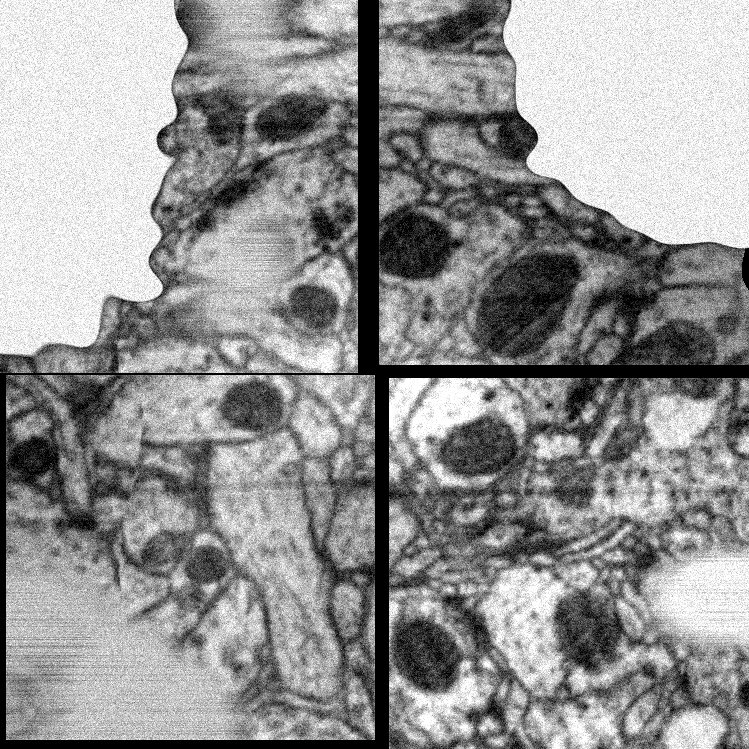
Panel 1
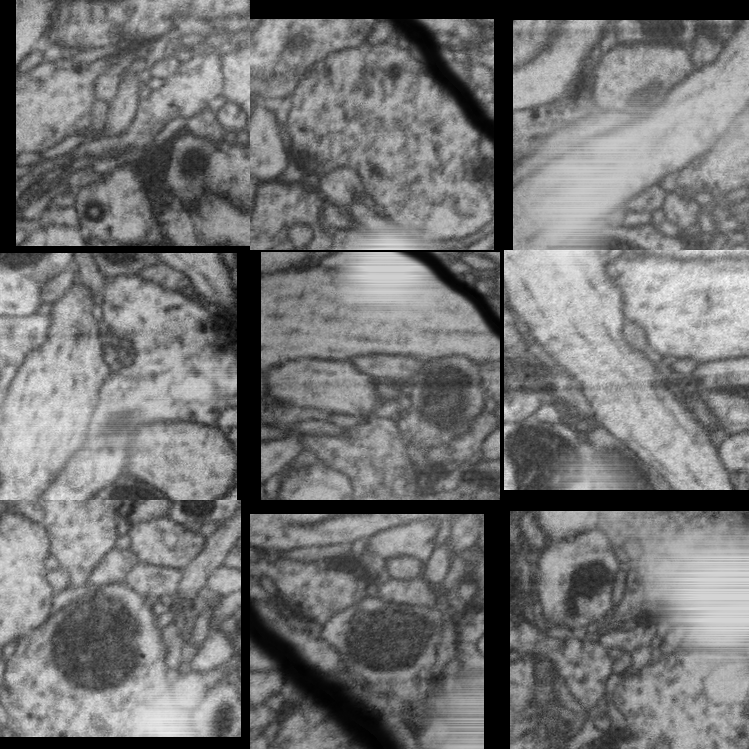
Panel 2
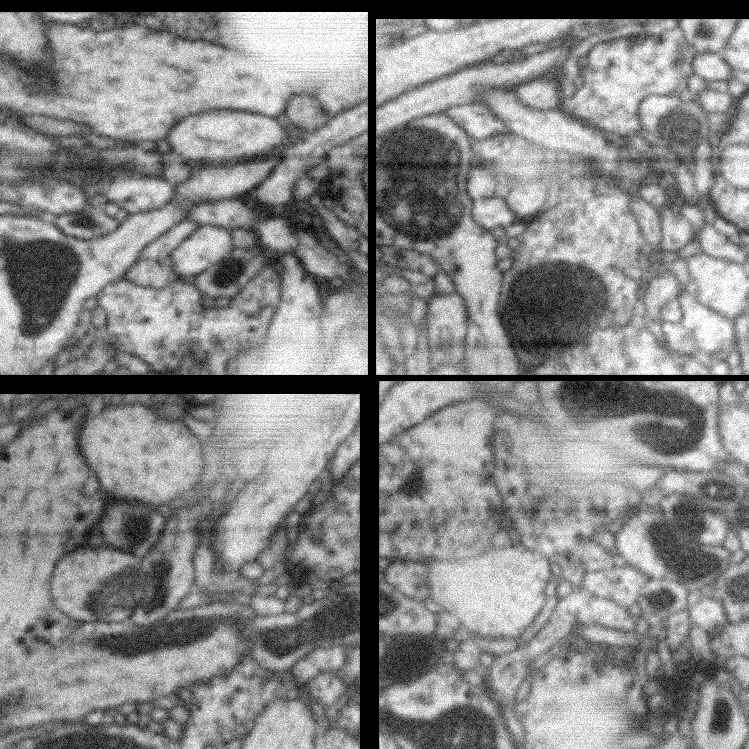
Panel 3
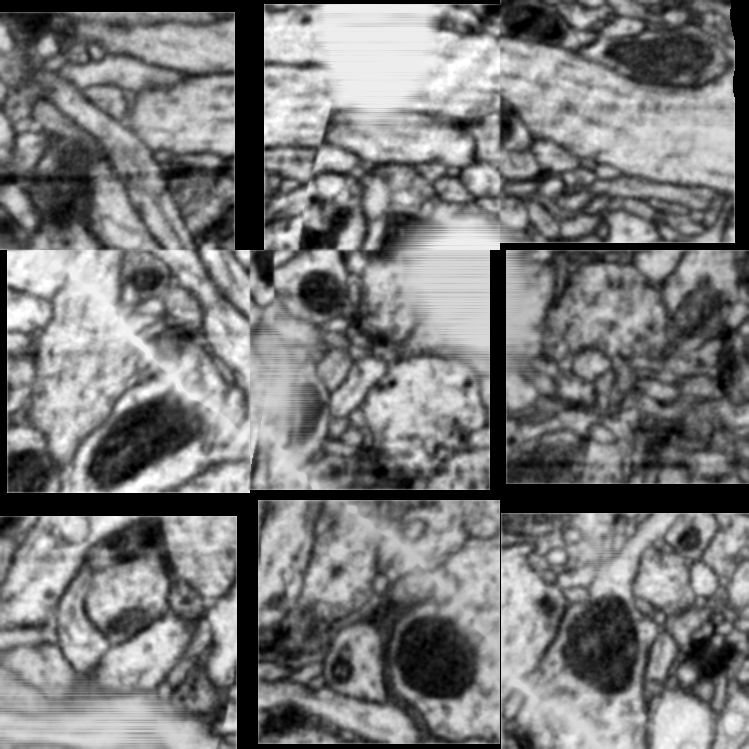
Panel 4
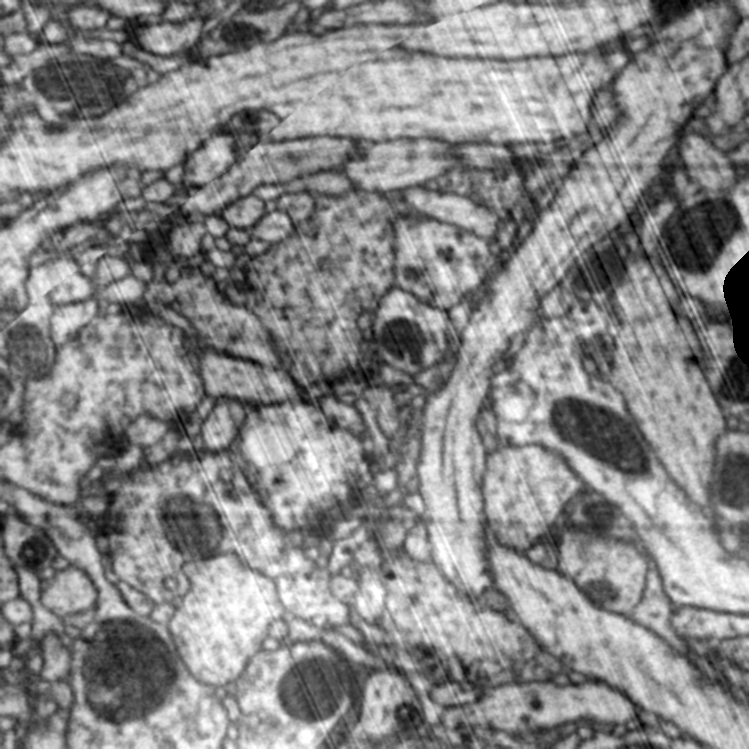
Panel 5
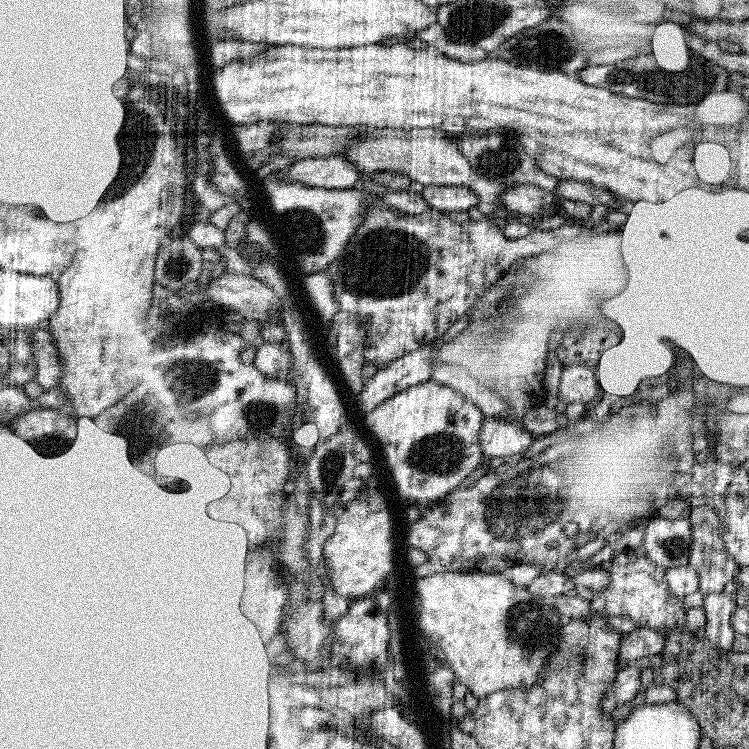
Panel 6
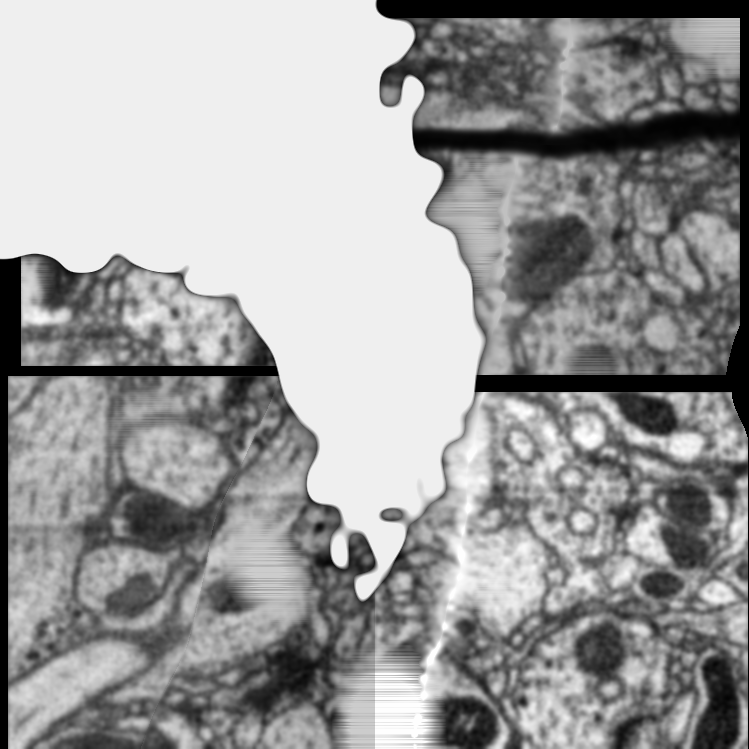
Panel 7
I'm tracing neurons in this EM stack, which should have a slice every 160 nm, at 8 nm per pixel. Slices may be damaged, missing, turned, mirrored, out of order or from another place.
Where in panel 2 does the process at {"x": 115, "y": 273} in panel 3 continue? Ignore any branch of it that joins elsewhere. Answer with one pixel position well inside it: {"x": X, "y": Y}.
{"x": 525, "y": 477}

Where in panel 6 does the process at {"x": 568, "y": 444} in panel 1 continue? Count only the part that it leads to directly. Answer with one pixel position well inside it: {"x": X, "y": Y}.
{"x": 498, "y": 440}

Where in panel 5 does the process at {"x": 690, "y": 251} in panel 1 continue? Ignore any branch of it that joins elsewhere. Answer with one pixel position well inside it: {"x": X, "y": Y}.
{"x": 66, "y": 320}

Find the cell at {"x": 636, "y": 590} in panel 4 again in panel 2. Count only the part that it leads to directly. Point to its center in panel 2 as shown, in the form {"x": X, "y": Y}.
{"x": 158, "y": 541}

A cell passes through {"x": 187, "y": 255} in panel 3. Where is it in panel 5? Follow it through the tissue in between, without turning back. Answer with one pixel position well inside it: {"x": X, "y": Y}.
{"x": 448, "y": 207}

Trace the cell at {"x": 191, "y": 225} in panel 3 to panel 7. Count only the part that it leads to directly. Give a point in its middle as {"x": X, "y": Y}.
{"x": 117, "y": 266}

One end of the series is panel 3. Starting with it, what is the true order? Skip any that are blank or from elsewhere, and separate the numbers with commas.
3, 7, 2, 5, 4, 6, 1

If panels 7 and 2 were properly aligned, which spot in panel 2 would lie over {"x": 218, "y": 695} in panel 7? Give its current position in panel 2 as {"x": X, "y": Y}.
{"x": 726, "y": 217}

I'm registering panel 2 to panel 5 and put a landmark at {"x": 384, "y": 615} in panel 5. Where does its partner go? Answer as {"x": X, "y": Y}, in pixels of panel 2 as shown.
{"x": 117, "y": 96}

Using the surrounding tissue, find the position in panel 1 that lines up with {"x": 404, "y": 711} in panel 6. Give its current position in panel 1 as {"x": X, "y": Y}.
{"x": 393, "y": 718}

